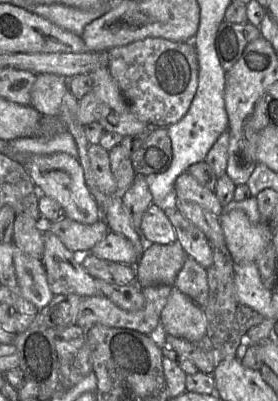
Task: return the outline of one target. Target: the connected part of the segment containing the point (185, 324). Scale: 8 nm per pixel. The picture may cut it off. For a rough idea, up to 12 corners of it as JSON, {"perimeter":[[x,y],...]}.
{"perimeter":[[172,286],[160,332],[192,343],[206,336],[204,309]]}

